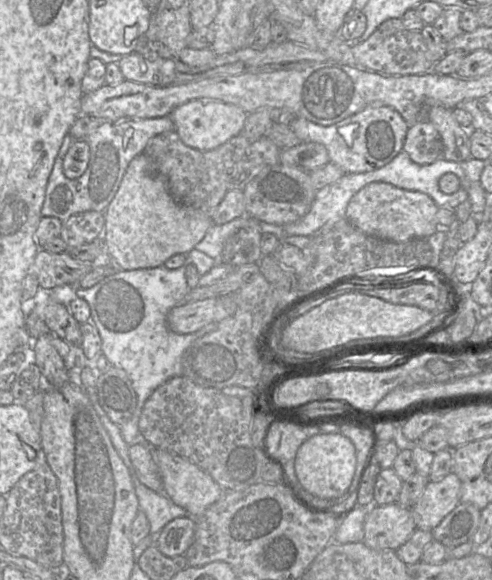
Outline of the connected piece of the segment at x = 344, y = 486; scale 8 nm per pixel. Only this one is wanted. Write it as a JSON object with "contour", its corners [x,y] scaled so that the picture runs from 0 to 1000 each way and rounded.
{"contour":[[[687,747],[642,748],[602,781],[600,816],[612,838],[654,860],[685,860],[711,840],[724,809],[724,776],[709,755]]]}

